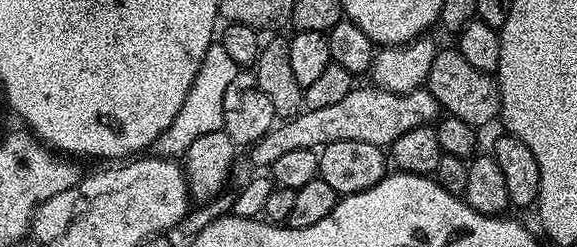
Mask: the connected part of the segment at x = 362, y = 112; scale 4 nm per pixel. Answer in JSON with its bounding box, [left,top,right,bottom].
[252,87,439,167]

